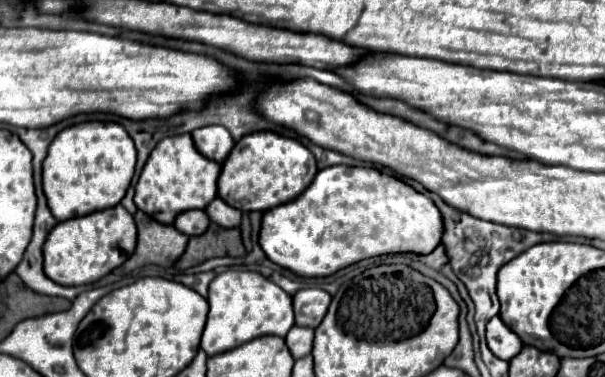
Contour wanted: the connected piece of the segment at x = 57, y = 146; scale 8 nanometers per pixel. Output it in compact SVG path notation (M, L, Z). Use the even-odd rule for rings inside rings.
M87 121L63 129L63 133L57 135L57 139L53 139L53 143L49 145L49 155L45 157L43 163L43 193L47 197L49 209L53 211L55 219L67 221L93 211L115 207L127 193L133 173L135 173L135 145L133 139L127 135L127 131L113 121L105 123Z

